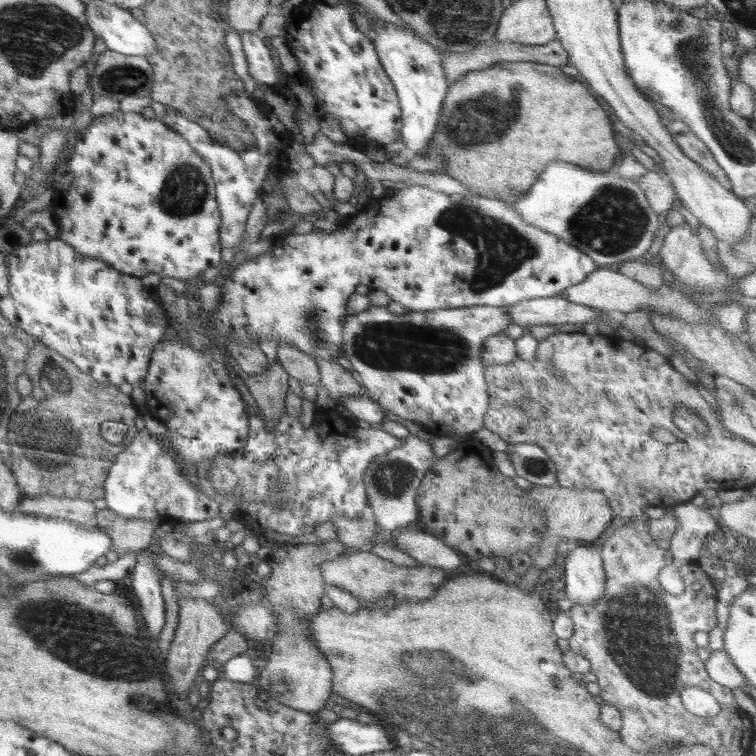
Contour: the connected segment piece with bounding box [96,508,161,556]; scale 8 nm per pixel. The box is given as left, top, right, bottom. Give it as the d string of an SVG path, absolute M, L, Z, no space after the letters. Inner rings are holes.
M108 508L96 512L96 525L98 529L108 532L113 541L109 551L114 550L118 556L131 552L136 554L138 550L148 548L155 536L154 528L159 522L121 517Z

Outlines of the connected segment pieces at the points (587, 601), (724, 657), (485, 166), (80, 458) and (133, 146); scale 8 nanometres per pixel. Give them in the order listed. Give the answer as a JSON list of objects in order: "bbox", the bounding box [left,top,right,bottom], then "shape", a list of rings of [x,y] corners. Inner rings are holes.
[{"bbox":[565,542,606,605],"shape":[[[578,542],[565,559],[565,596],[574,604],[592,605],[604,597],[606,574],[600,548]]]},{"bbox":[705,650,746,690],"shape":[[[724,650],[712,651],[710,657],[705,660],[705,669],[714,682],[730,690],[746,684],[743,674],[734,666],[728,653]]]},{"bbox":[424,61,621,203],"shape":[[[503,61],[482,71],[466,73],[464,78],[450,84],[440,110],[440,122],[424,156],[440,155],[446,169],[437,172],[450,175],[477,196],[504,203],[513,202],[524,195],[524,190],[530,190],[552,160],[566,160],[598,172],[610,170],[621,157],[620,147],[614,139],[613,125],[606,111],[594,96],[595,92],[580,78],[564,74],[560,67],[536,62]]]},{"bbox":[7,337,139,502],"shape":[[[30,337],[30,351],[23,362],[25,373],[33,384],[32,392],[21,398],[19,407],[9,417],[7,431],[10,443],[10,468],[16,484],[20,487],[23,496],[35,498],[36,496],[50,494],[58,498],[84,499],[90,502],[104,498],[104,481],[109,469],[115,462],[115,458],[126,448],[139,434],[139,413],[133,399],[120,391],[118,386],[112,383],[100,383],[88,374],[80,370],[72,361],[64,358],[56,350],[44,345],[38,339]],[[103,422],[122,422],[130,428],[130,432],[124,436],[121,444],[107,444],[102,438],[100,428]]]},{"bbox":[50,110,222,283],"shape":[[[118,110],[114,114],[103,114],[95,117],[88,127],[79,130],[72,157],[70,157],[70,161],[66,165],[66,173],[64,173],[58,189],[55,190],[54,200],[50,208],[56,226],[58,226],[58,238],[73,246],[76,252],[84,254],[85,257],[106,262],[114,270],[139,279],[146,276],[146,274],[158,274],[160,278],[168,279],[170,277],[193,283],[198,280],[204,270],[218,267],[221,262],[220,252],[222,252],[222,248],[219,240],[221,214],[215,196],[216,186],[210,166],[200,158],[200,154],[180,134],[166,126],[158,118],[147,119],[141,113],[124,113]]]}]

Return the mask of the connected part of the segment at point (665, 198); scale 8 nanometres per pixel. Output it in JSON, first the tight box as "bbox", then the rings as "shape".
{"bbox":[636,171,677,215],"shape":[[[647,171],[636,181],[645,192],[645,198],[656,215],[668,213],[677,206],[677,196],[668,176]]]}

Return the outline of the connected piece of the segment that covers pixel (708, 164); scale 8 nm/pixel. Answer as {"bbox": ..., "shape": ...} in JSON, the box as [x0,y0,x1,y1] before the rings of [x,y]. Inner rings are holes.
{"bbox":[673,131,732,190],"shape":[[[688,131],[673,135],[676,146],[680,146],[682,152],[691,158],[698,166],[701,166],[711,174],[724,188],[732,190],[732,183],[726,176],[724,169],[715,161],[710,150],[704,142],[694,133]]]}

